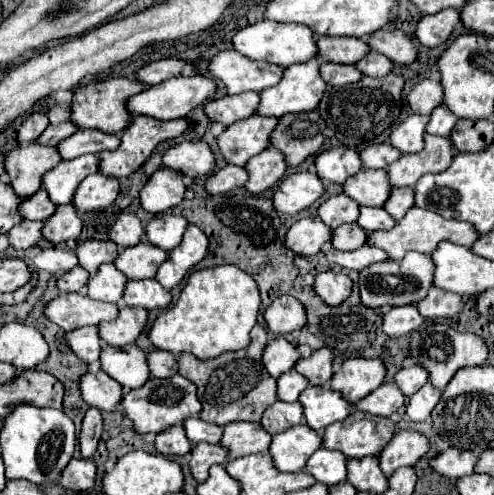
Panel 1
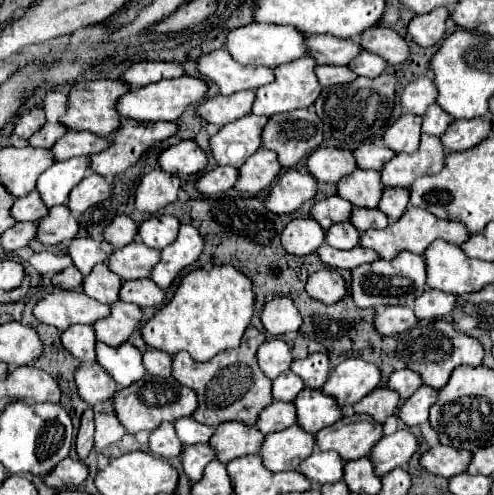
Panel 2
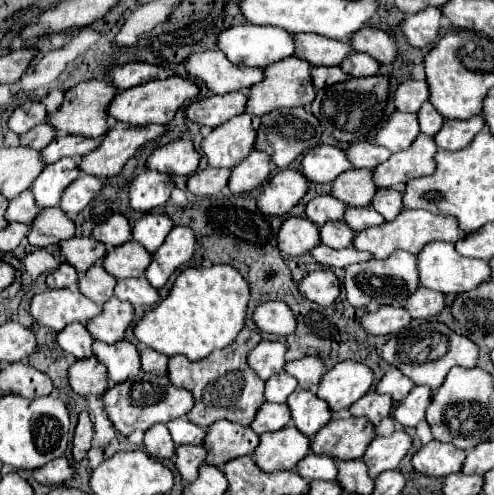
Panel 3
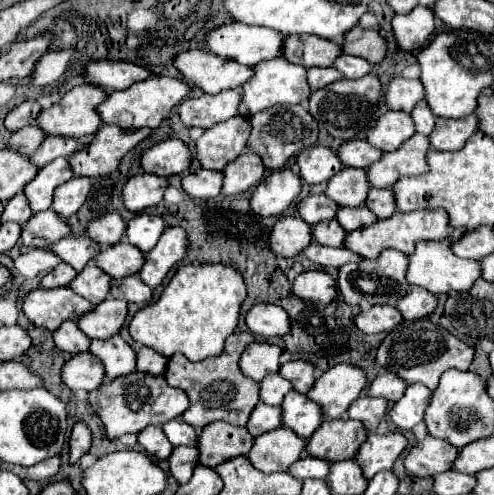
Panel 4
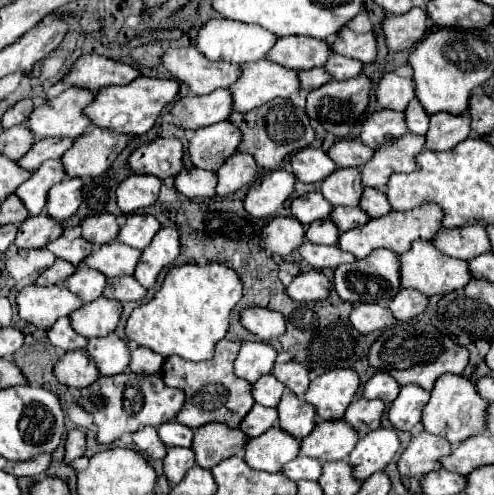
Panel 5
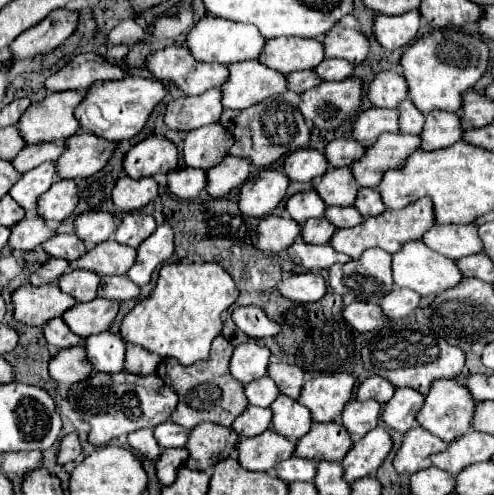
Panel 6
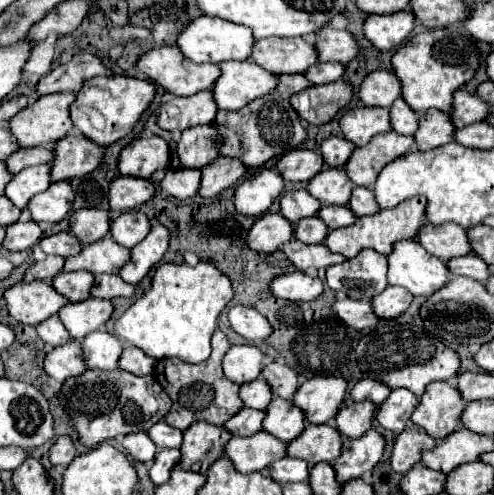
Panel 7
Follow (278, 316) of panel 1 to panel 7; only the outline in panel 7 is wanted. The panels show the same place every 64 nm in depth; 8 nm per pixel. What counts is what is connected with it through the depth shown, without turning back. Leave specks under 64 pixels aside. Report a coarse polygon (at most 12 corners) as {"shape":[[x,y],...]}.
{"shape":[[252,306],[228,312],[232,328],[248,342],[262,342],[272,324]]}

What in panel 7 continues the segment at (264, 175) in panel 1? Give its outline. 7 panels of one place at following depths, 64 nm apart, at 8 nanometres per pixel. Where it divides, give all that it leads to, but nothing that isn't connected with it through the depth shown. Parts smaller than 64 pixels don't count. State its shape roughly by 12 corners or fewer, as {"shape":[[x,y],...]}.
{"shape":[[220,156],[202,168],[200,196],[218,196],[248,168]]}

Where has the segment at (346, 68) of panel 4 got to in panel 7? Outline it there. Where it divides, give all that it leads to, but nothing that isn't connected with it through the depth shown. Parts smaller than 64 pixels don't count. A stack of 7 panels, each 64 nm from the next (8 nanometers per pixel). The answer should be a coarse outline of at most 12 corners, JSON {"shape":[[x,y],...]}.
{"shape":[[318,62],[306,70],[312,84],[330,84],[344,74],[340,62]]}

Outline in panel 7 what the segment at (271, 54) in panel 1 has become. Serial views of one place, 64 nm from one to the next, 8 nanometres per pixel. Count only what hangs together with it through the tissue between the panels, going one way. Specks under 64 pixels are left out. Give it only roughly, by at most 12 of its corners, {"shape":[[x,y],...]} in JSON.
{"shape":[[200,16],[178,34],[194,62],[248,60],[252,28]]}

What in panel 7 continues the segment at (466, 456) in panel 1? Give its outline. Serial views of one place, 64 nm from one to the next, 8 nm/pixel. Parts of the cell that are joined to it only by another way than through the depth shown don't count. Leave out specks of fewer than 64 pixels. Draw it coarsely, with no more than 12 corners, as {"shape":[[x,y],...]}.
{"shape":[[410,424],[396,436],[392,470],[406,474],[438,442]]}

